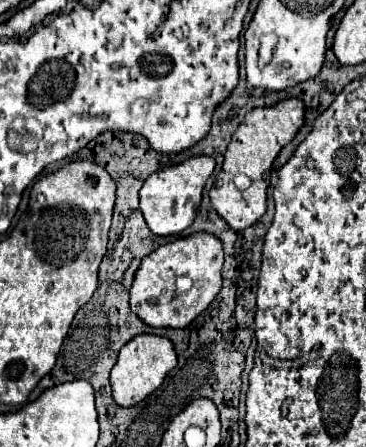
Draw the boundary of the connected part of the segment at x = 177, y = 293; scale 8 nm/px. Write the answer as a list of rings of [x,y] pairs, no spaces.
[[[206,231],[192,233],[192,235],[176,239],[172,243],[160,245],[156,251],[152,251],[150,255],[146,255],[142,259],[142,263],[140,263],[138,271],[136,271],[136,277],[134,277],[134,283],[132,283],[132,289],[130,289],[130,309],[146,325],[152,325],[152,327],[174,327],[174,329],[186,327],[220,293],[220,287],[222,287],[222,277],[220,277],[222,265],[224,265],[224,247],[222,247],[222,241],[216,235],[206,233]]]

